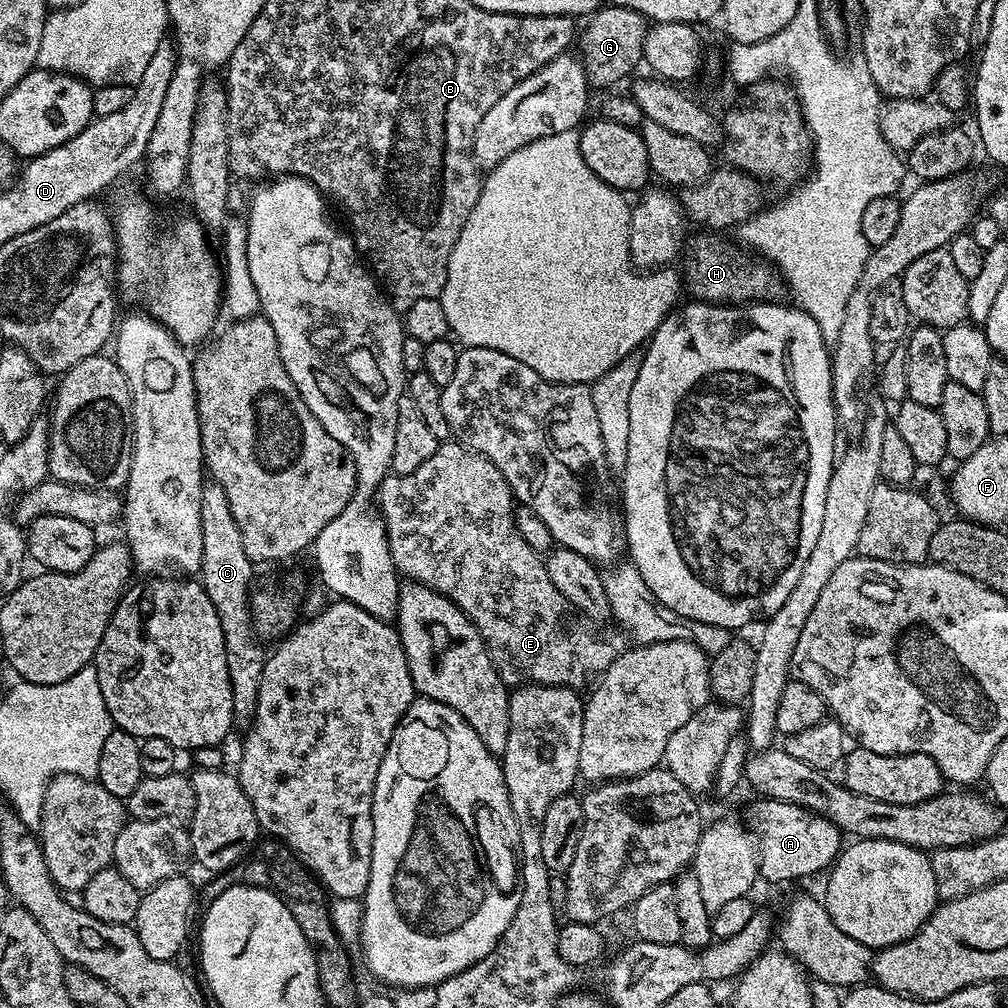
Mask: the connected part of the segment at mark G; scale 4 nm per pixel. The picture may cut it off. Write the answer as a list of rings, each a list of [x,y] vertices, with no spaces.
[[[613,3],[601,8],[599,12],[591,13],[588,22],[585,28],[583,25],[578,36],[578,55],[584,64],[589,85],[593,89],[608,88],[619,80],[627,81],[633,75],[631,72],[644,60],[644,43],[650,21],[638,10],[626,10]]]

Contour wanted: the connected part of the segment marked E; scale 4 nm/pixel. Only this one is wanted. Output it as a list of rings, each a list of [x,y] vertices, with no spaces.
[[[455,442],[437,443],[434,454],[414,470],[414,474],[402,474],[401,476],[390,474],[380,484],[376,492],[375,503],[378,505],[380,517],[384,519],[384,529],[388,531],[388,549],[392,555],[392,565],[396,567],[397,573],[405,581],[424,584],[432,588],[438,594],[442,594],[447,600],[452,600],[472,620],[472,625],[478,630],[478,634],[488,647],[488,653],[492,659],[492,665],[496,673],[502,677],[505,684],[509,686],[523,686],[525,684],[549,684],[550,686],[562,686],[563,688],[583,689],[584,680],[599,677],[609,668],[618,655],[618,647],[612,640],[599,636],[595,627],[589,626],[578,615],[575,608],[569,604],[562,594],[558,594],[558,586],[550,582],[550,574],[546,570],[541,553],[534,551],[518,534],[516,529],[516,517],[514,515],[514,497],[510,486],[496,466],[484,456],[477,452],[471,452],[462,444]]]

